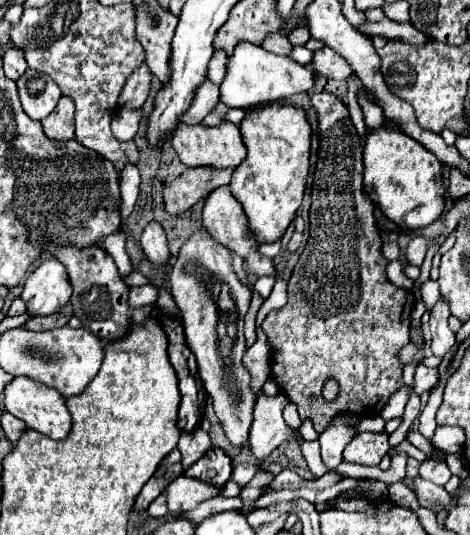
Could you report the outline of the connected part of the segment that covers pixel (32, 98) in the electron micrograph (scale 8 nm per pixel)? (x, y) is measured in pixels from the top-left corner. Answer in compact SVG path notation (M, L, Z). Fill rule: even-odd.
M26 69L26 73L20 75L16 83L24 111L36 121L42 121L42 117L46 117L54 109L62 95L58 85L50 77L36 69Z

